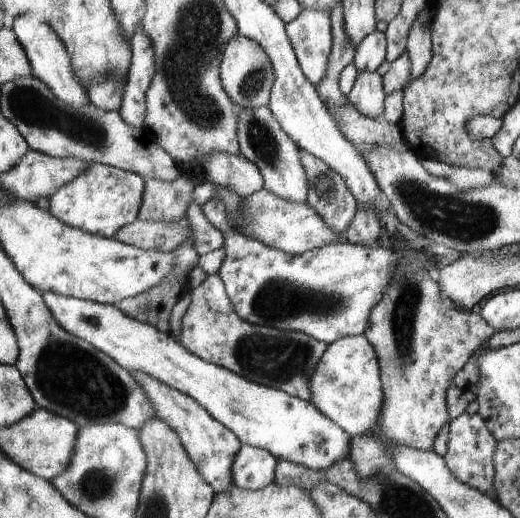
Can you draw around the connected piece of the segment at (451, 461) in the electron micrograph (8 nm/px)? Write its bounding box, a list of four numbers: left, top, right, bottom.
[443,412,497,494]

